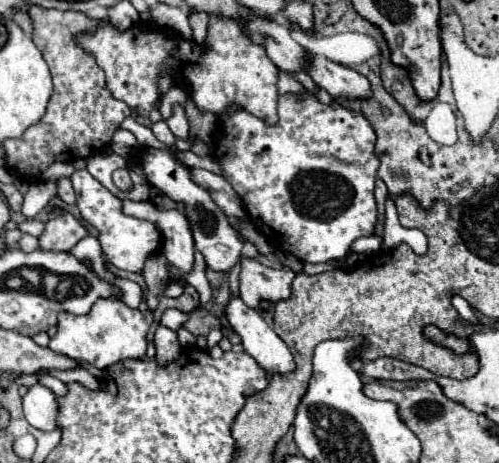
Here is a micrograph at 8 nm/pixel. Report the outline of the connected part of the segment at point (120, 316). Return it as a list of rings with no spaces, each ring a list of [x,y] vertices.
[[[99,299],[91,313],[87,315],[71,315],[61,313],[57,323],[57,335],[51,339],[49,349],[65,355],[69,359],[85,359],[101,369],[119,363],[123,359],[143,359],[145,355],[145,337],[153,323],[151,311],[137,311],[127,307],[117,299]]]

